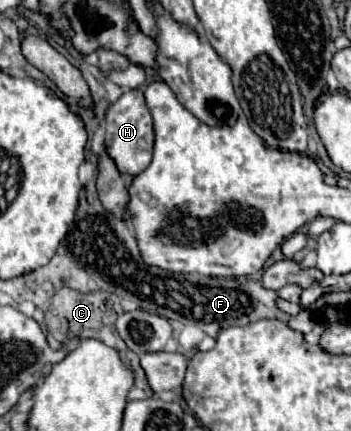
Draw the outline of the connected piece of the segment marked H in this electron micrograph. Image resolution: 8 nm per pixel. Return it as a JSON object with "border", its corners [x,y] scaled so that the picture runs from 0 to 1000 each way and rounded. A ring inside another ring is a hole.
{"border":[[[396,206],[345,220],[299,262],[299,346],[305,360],[333,378],[345,406],[396,406],[436,360],[436,281]]]}

